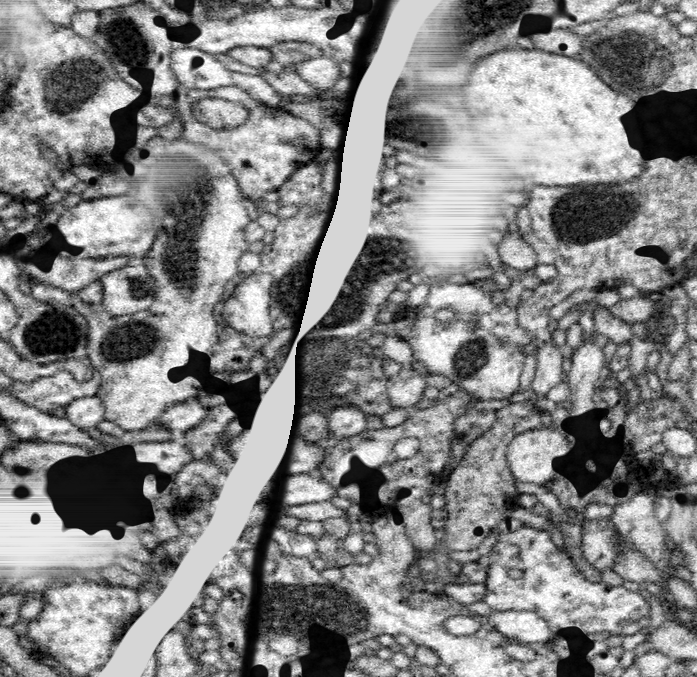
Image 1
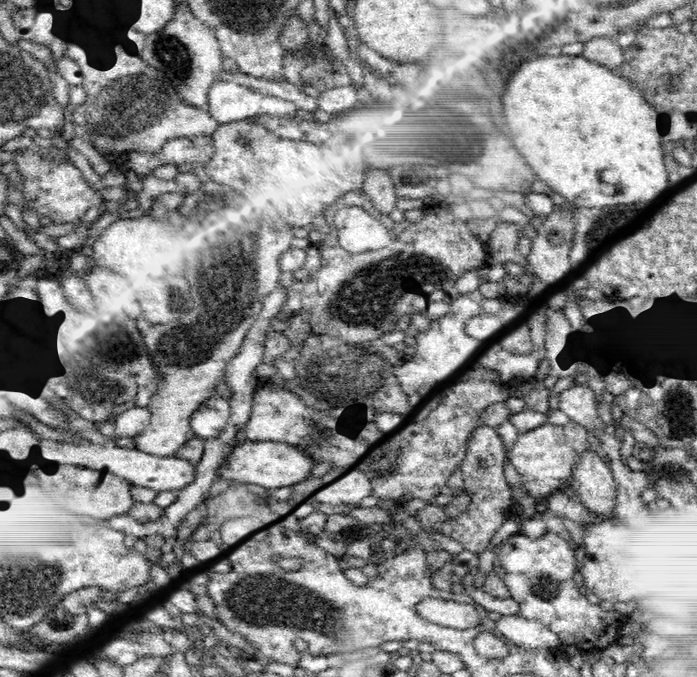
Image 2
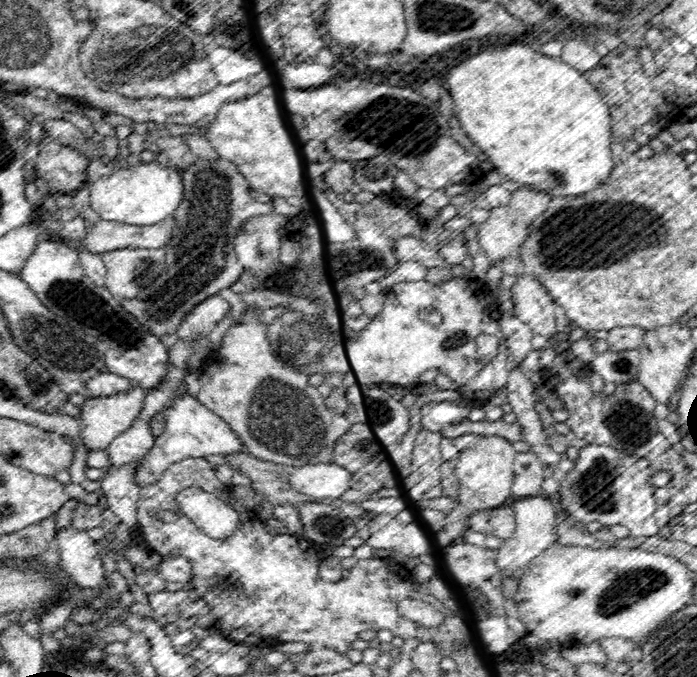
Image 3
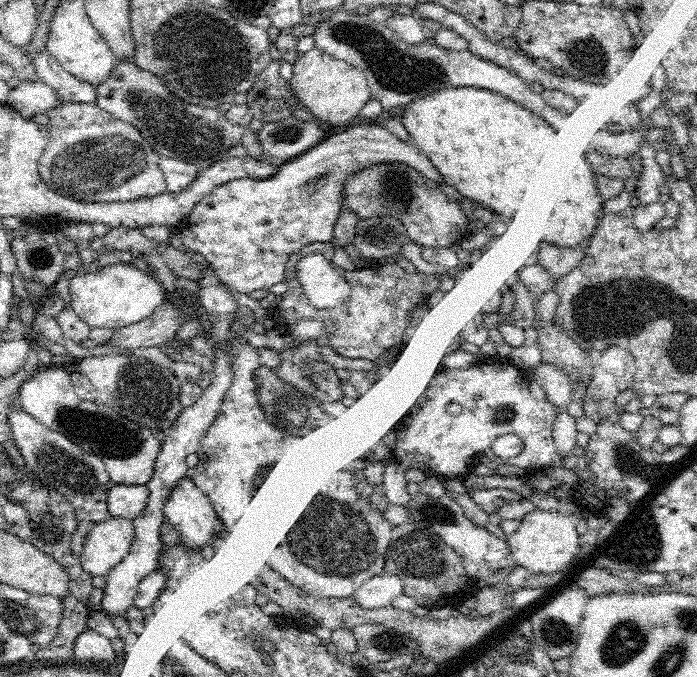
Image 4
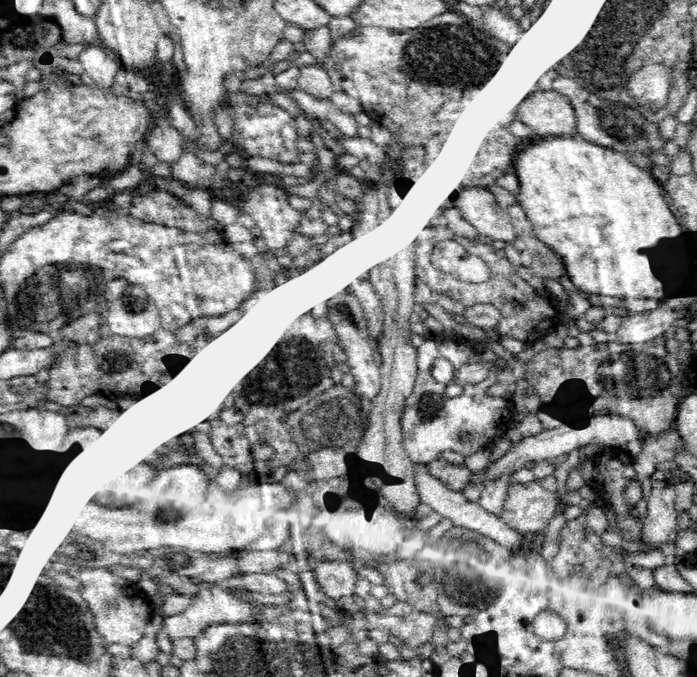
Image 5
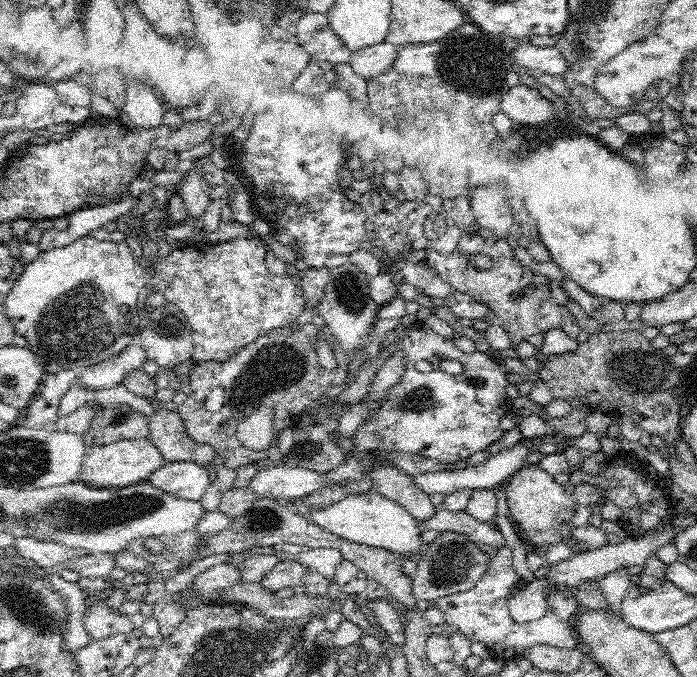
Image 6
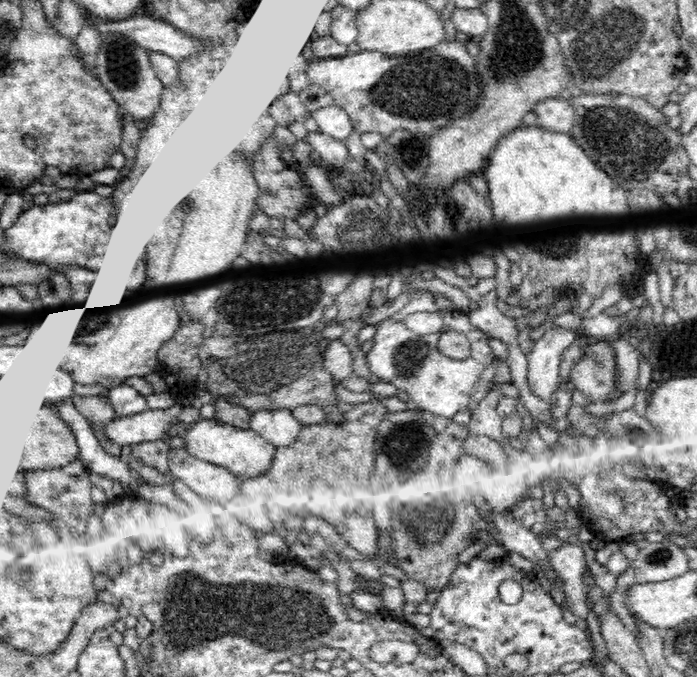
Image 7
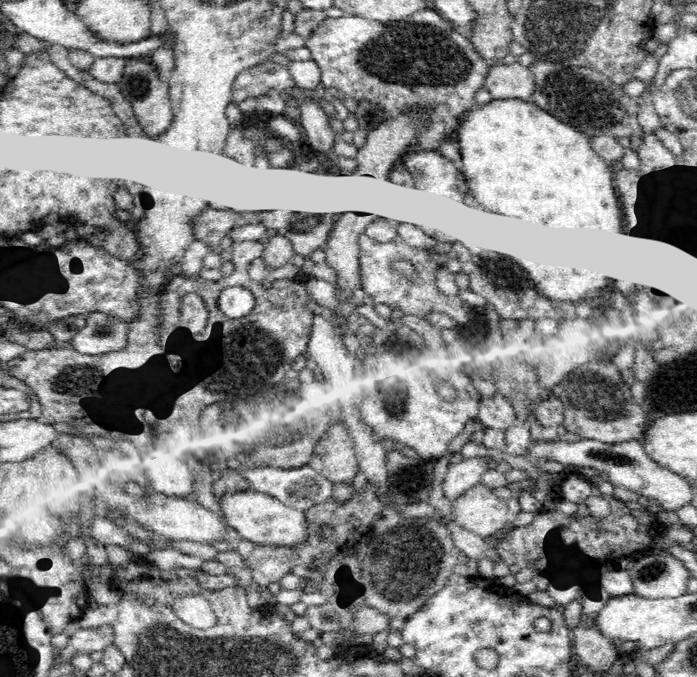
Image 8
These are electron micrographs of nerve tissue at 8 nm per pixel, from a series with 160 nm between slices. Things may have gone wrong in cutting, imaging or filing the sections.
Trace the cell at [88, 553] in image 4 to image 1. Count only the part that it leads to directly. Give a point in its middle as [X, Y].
[153, 358]

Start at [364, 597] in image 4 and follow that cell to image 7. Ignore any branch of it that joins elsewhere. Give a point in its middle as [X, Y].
[203, 478]

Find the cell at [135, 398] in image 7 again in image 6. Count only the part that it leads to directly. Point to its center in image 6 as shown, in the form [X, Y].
[187, 481]

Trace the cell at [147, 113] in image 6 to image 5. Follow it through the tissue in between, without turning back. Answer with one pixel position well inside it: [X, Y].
[103, 67]

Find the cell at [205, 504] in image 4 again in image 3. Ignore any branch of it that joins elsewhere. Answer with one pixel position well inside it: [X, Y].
[191, 431]

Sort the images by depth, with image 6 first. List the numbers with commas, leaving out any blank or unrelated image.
6, 5, 8, 7, 1, 2, 3, 4

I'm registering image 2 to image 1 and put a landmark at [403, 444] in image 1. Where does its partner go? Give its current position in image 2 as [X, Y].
[410, 440]

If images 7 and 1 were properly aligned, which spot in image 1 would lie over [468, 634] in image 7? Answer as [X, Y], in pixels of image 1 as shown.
[519, 602]

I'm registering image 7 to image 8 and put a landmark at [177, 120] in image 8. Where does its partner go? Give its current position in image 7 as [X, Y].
[162, 125]

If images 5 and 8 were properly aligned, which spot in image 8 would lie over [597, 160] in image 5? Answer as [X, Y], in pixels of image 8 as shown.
[546, 136]

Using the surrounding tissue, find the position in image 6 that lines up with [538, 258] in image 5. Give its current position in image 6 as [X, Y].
[535, 243]

